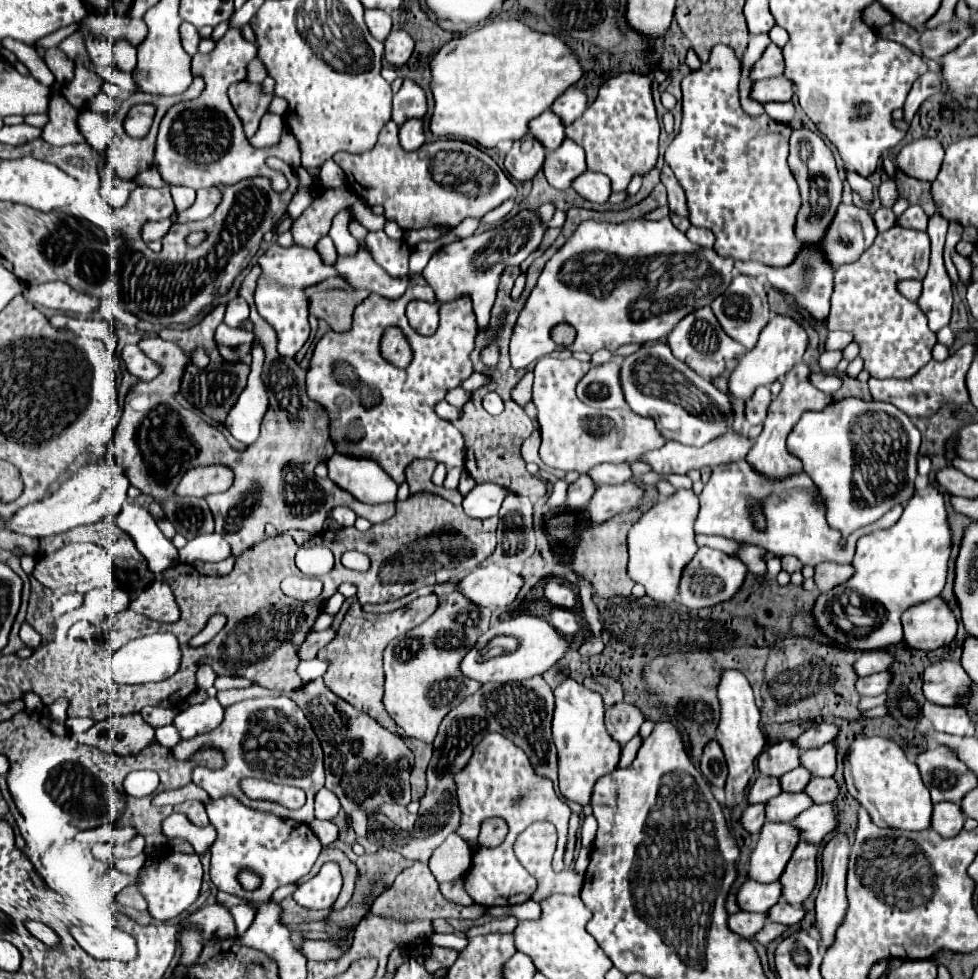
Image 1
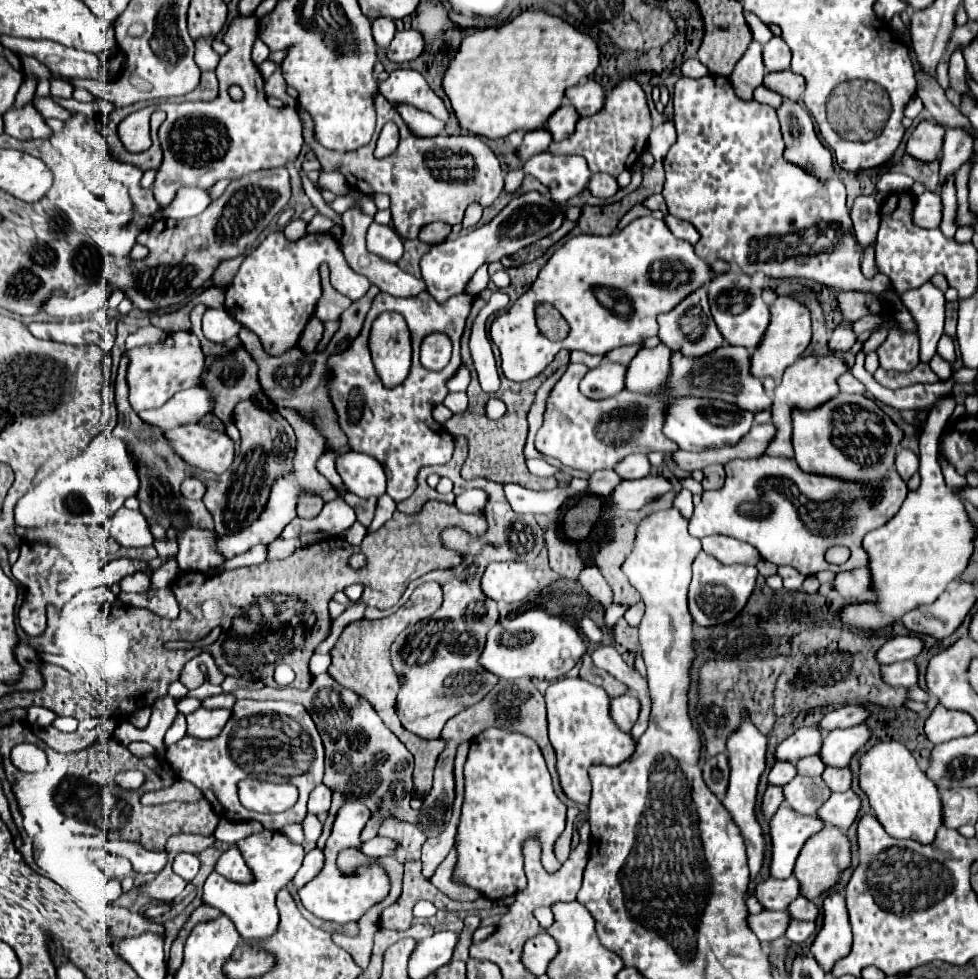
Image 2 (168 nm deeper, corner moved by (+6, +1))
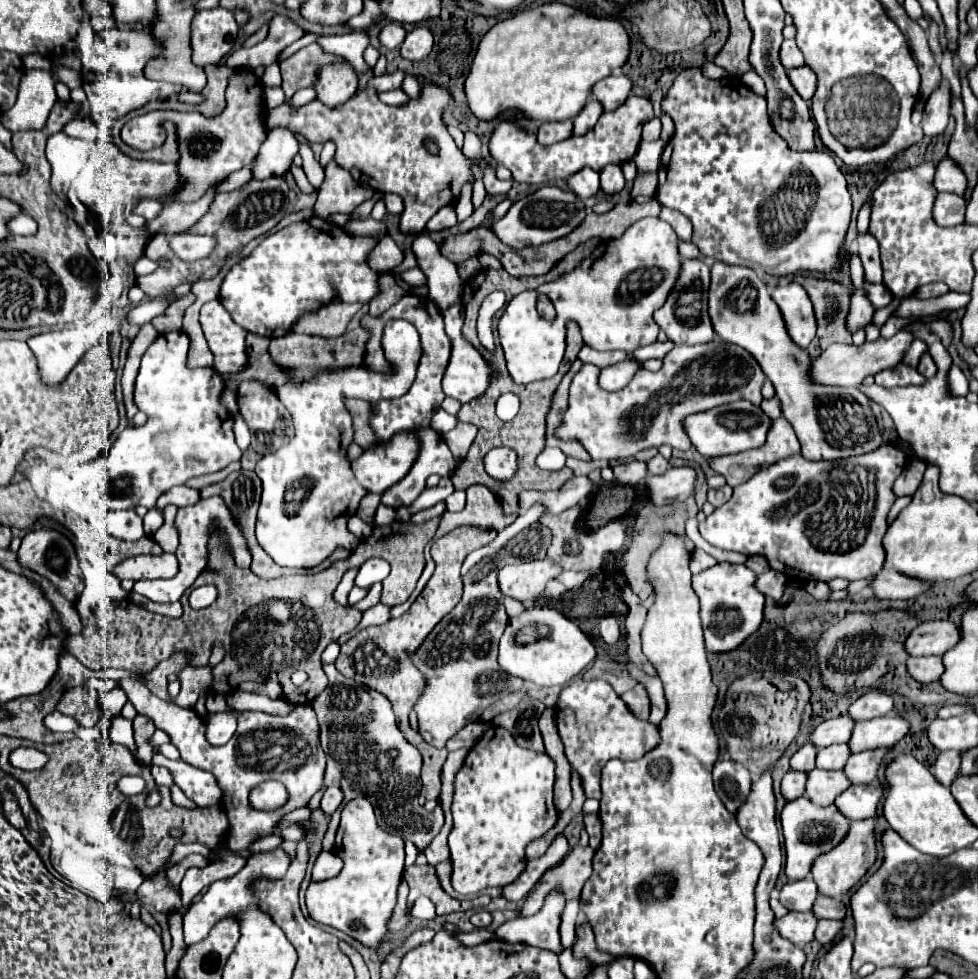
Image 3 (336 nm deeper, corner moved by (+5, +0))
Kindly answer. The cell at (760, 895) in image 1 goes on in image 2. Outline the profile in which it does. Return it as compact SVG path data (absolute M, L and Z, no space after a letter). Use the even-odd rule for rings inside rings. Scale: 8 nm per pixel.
M795 876L785 878L785 880L767 878L765 882L757 884L755 894L767 910L787 910L787 906L801 894L799 888L801 884Z

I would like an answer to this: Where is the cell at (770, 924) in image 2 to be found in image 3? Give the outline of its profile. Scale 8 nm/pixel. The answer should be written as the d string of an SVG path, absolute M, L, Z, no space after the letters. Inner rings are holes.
M786 913L780 919L774 919L774 927L784 939L790 939L796 945L806 945L814 941L816 917L810 913Z

